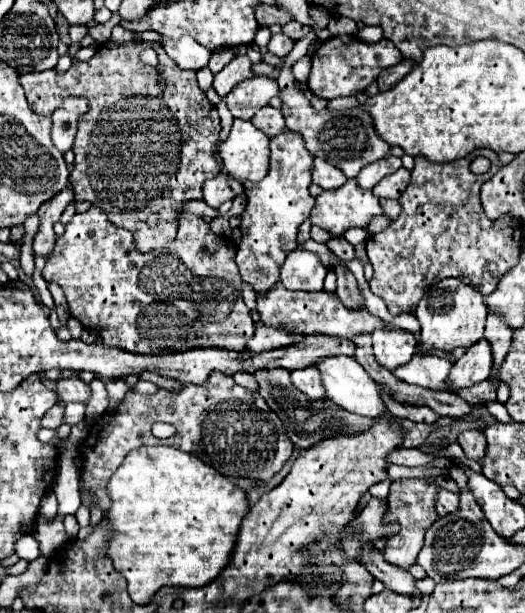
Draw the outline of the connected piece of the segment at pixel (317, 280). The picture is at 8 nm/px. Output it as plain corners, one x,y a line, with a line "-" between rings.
295,249
281,267
281,283
291,291
321,291
327,267
313,251

